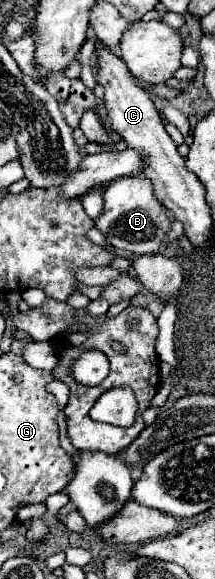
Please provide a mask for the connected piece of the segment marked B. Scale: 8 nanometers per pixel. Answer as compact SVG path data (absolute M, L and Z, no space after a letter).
M120 177L108 185L104 191L102 213L98 215L96 229L106 237L108 247L122 249L134 255L156 253L164 247L164 235L170 231L172 217L170 211L154 197L154 189L150 179L136 177Z

